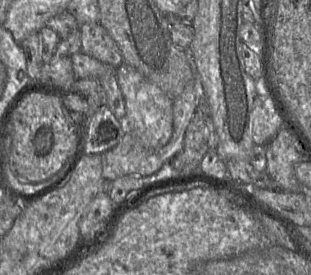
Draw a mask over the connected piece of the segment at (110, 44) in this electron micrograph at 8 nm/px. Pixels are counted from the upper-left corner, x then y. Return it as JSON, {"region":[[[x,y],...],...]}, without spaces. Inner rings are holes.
{"region":[[[100,22],[81,25],[80,34],[83,53],[114,69],[123,63],[117,43]]]}

